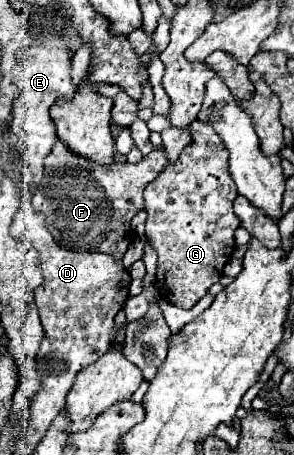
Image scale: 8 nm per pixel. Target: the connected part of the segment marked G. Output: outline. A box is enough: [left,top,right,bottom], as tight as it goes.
[144,121,240,309]

